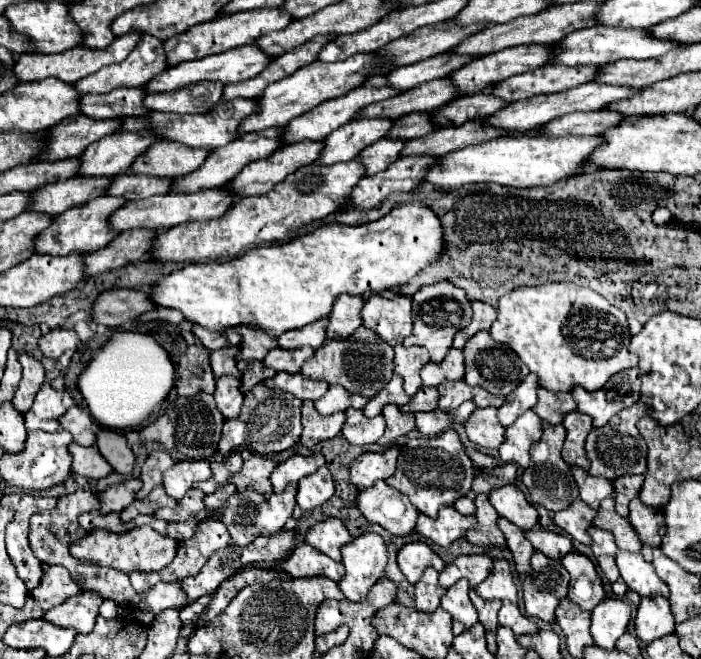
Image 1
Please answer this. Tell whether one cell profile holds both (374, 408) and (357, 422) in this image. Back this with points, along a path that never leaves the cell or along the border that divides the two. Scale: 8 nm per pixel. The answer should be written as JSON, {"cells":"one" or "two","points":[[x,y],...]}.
{"cells":"two","points":[[363,409],[364,414],[368,418],[379,416]]}

